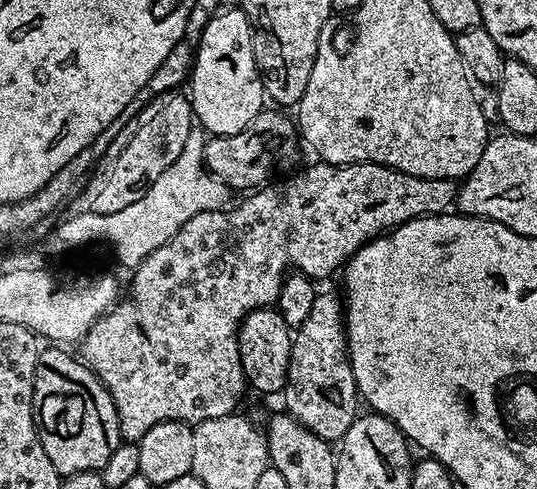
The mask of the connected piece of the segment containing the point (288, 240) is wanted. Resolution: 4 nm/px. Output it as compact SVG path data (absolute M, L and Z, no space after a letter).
M365 161L362 165L316 164L307 166L302 173L291 178L282 189L261 187L250 192L246 196L249 198L246 201L239 202L234 209L222 207L211 211L203 211L199 215L191 215L191 219L187 219L187 223L183 223L183 227L179 227L179 231L169 242L153 251L151 255L147 255L147 259L143 259L143 263L132 270L133 282L129 285L129 298L126 301L125 298L118 300L116 305L110 307L89 328L85 338L80 341L79 349L81 349L81 353L79 352L79 359L101 380L103 387L107 387L119 415L121 436L126 442L140 442L141 437L147 435L147 431L151 431L151 427L155 427L164 421L183 421L186 425L194 426L207 419L234 416L238 412L237 404L240 403L241 396L247 393L247 382L239 359L239 343L237 342L237 332L241 326L241 321L251 311L276 306L281 284L285 282L290 270L300 271L310 279L329 277L336 269L338 272L349 258L355 256L374 237L380 237L381 234L387 233L391 229L397 229L411 219L437 217L440 213L450 212L457 200L459 188L457 181L423 179L415 175L407 175L403 171L395 171L386 165L376 165L370 161Z

